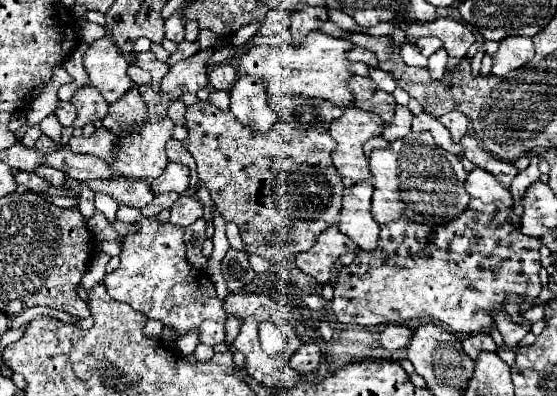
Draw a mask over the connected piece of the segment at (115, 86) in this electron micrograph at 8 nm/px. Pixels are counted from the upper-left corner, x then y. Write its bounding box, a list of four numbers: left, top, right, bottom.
[83,38,133,102]

